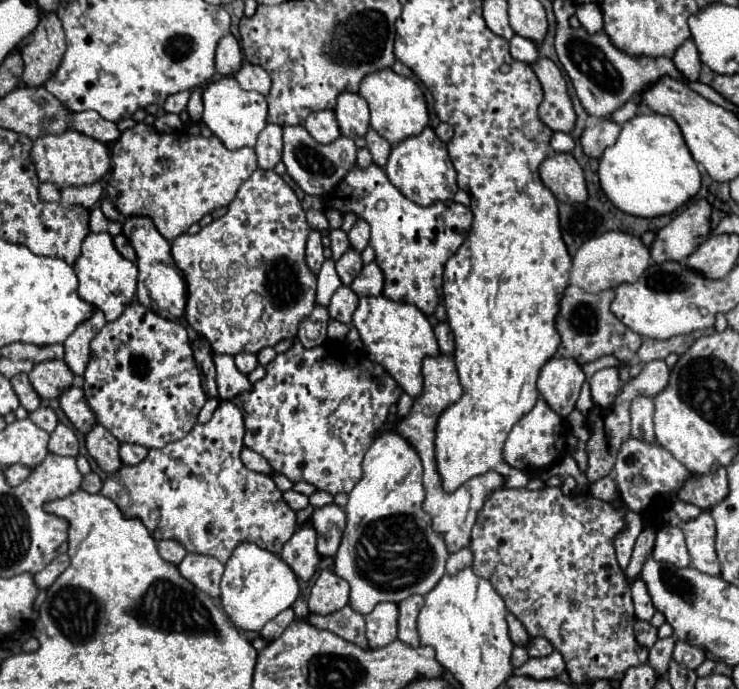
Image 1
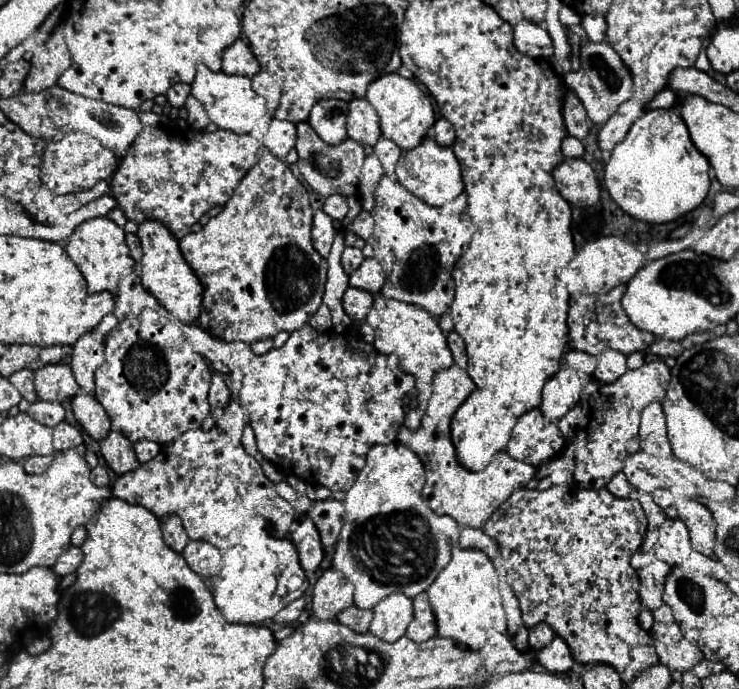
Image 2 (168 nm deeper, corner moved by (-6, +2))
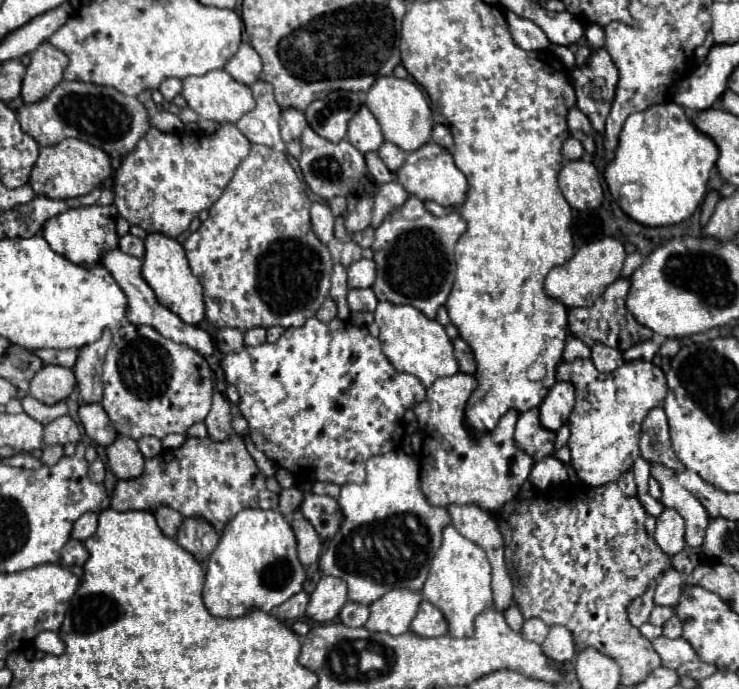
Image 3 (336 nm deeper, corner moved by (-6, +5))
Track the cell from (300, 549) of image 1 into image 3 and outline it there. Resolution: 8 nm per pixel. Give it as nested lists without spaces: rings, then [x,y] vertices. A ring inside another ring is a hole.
[[[303,516],[293,518],[291,522],[295,538],[297,538],[297,546],[299,546],[299,560],[303,566],[311,566],[319,560],[321,554],[321,538],[315,532],[315,528],[311,528],[311,522],[305,520]]]

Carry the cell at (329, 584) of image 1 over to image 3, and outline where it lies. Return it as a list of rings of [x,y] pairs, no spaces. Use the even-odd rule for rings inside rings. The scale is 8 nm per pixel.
[[[323,576],[309,600],[307,618],[319,624],[333,622],[347,602],[347,584],[335,576]]]

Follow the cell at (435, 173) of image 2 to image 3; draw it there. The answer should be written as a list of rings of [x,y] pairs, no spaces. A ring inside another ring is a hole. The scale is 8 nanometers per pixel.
[[[429,142],[425,146],[421,146],[419,150],[411,152],[403,164],[403,168],[399,168],[397,172],[399,184],[415,198],[419,200],[433,200],[441,206],[451,206],[451,208],[459,208],[469,192],[469,182],[463,176],[463,172],[455,166],[453,156],[449,154],[449,150],[437,146],[435,142]]]

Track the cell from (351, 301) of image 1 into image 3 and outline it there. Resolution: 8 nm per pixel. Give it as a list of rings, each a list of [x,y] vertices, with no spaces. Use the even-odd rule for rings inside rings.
[[[371,288],[365,290],[349,290],[349,308],[351,312],[373,312],[377,306],[377,298]]]

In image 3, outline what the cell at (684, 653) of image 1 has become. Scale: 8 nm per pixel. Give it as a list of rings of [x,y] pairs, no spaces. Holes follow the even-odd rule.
[[[659,636],[659,638],[653,638],[651,640],[655,652],[661,656],[661,662],[665,668],[679,668],[681,664],[685,662],[691,662],[695,660],[695,650],[691,648],[691,644],[687,644],[687,640],[683,638],[677,638],[677,640],[669,640],[665,636]]]

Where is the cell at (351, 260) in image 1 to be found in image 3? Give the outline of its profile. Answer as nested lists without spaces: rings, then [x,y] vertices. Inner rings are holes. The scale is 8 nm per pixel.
[[[353,240],[345,242],[343,252],[341,252],[341,264],[347,268],[349,264],[353,264],[357,260],[361,260],[361,246],[357,242],[353,242]]]

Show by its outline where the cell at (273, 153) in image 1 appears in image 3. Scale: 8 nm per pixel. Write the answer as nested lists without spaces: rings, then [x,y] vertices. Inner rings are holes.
[[[295,108],[283,110],[283,114],[281,114],[281,138],[283,138],[283,142],[299,138],[301,132],[305,130],[305,126],[307,126],[307,120],[305,120],[301,110],[295,110]]]

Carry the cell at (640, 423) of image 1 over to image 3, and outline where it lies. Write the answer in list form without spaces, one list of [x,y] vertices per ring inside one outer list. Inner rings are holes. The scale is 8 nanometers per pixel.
[[[653,408],[645,422],[643,422],[643,436],[639,440],[641,456],[651,462],[651,464],[675,464],[675,454],[671,450],[671,440],[669,440],[669,426],[667,426],[667,416],[663,408]]]

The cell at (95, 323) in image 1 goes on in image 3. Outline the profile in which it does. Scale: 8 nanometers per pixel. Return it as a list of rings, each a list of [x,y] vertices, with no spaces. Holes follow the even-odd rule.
[[[105,330],[103,336],[79,350],[79,360],[73,368],[77,378],[77,388],[85,404],[103,400],[103,384],[101,384],[101,368],[105,362],[107,348],[111,344],[111,330]]]

